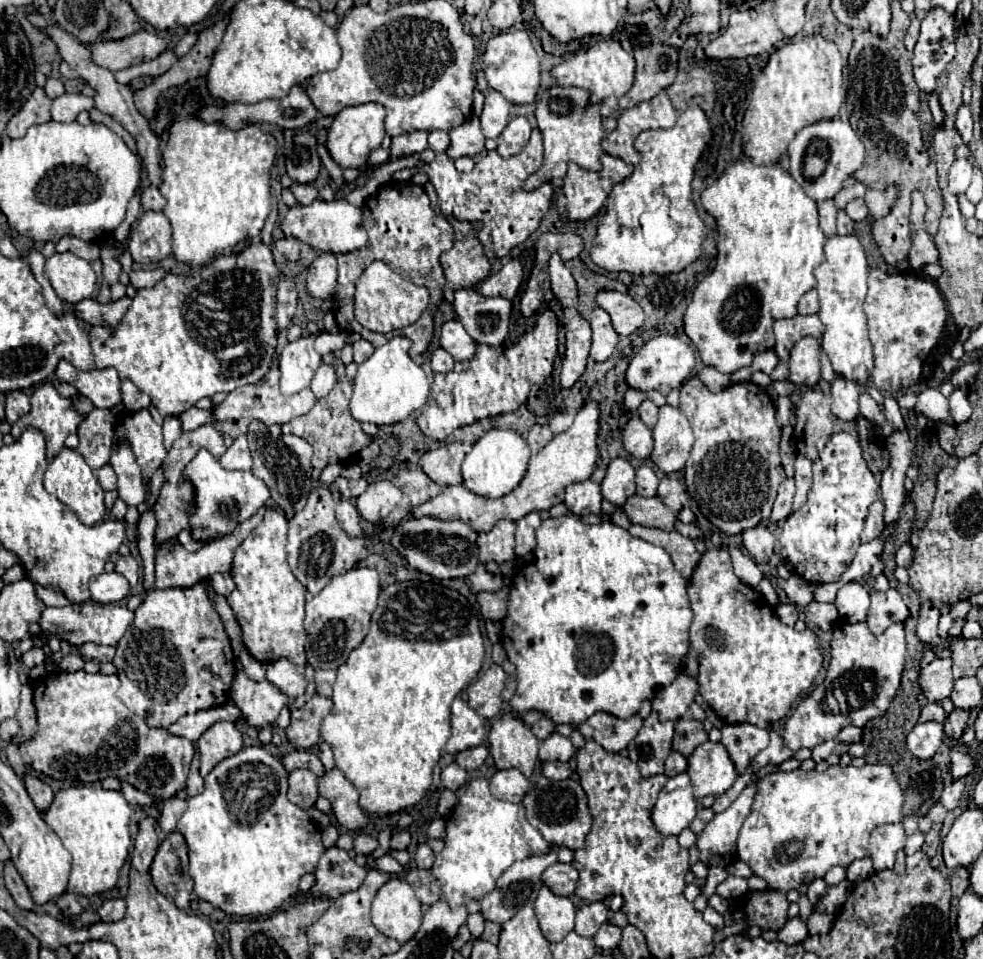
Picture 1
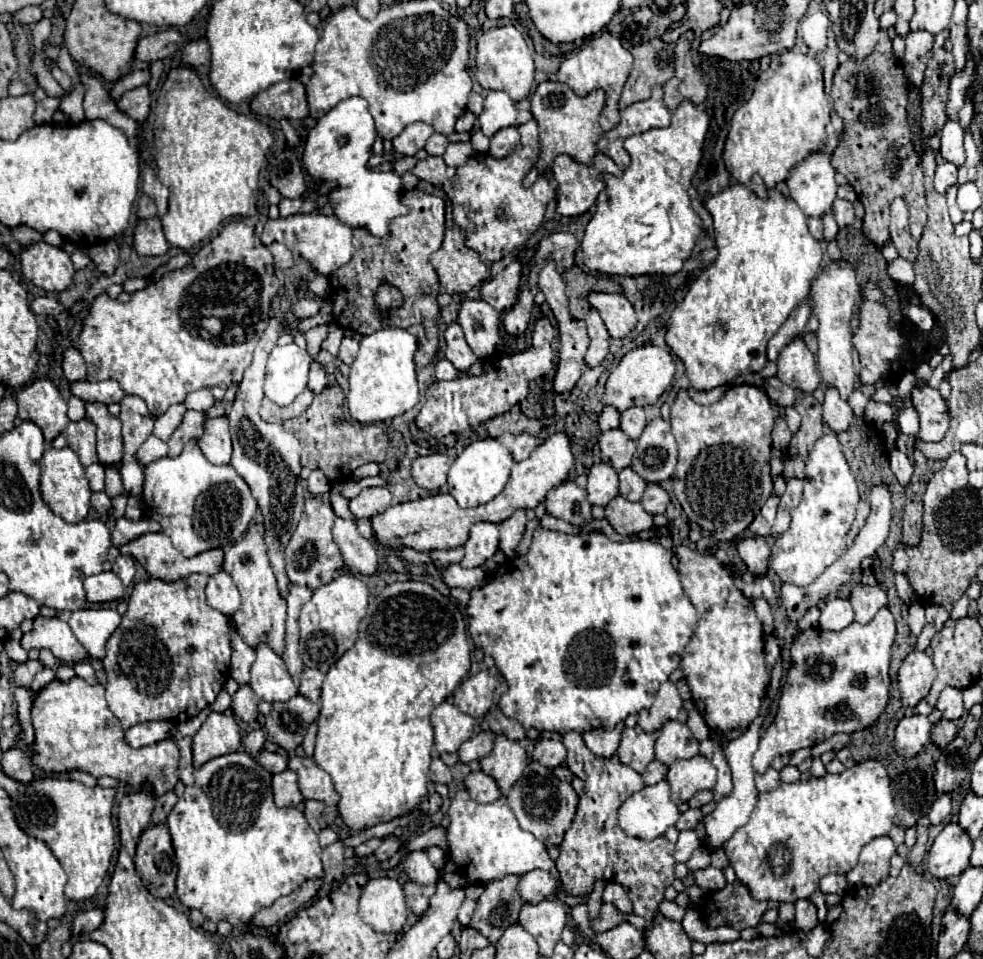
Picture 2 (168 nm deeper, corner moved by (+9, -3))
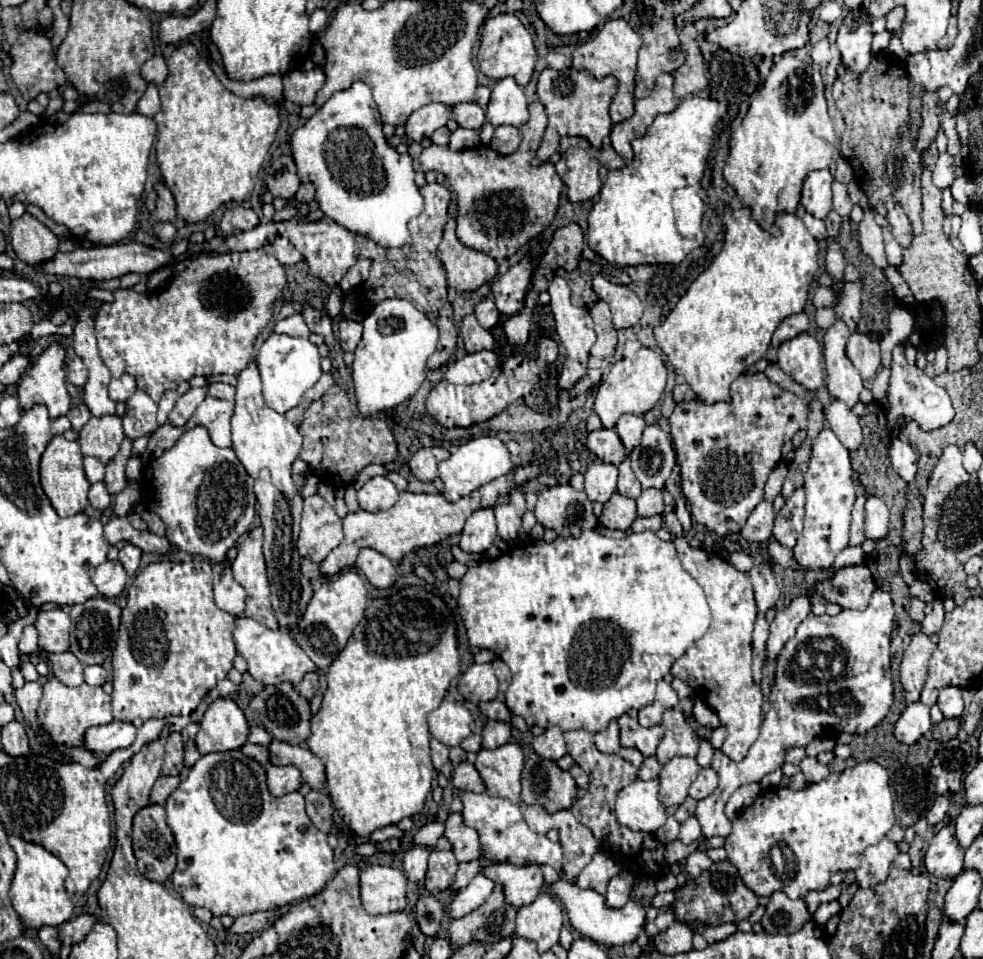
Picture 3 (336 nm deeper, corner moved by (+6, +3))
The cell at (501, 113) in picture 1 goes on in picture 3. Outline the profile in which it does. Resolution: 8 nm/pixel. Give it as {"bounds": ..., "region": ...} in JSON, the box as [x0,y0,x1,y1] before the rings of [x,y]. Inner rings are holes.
{"bounds":[487,78,529,126],"region":[[[503,78],[491,90],[491,100],[487,106],[487,120],[493,126],[511,124],[521,126],[529,118],[527,114],[527,100],[523,88],[515,84],[513,78]]]}

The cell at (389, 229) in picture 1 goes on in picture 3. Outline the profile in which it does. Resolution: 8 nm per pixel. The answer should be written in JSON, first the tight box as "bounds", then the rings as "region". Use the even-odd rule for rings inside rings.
{"bounds":[353,184,457,370],"region":[[[425,184],[419,192],[425,198],[425,208],[423,208],[423,214],[411,218],[409,222],[409,232],[413,238],[411,244],[399,246],[399,248],[383,248],[375,244],[369,236],[355,234],[357,244],[359,244],[359,258],[369,258],[373,264],[369,270],[369,278],[361,282],[359,286],[355,286],[353,294],[357,296],[357,300],[365,300],[365,302],[357,302],[359,306],[357,312],[361,314],[369,314],[379,302],[387,298],[407,298],[417,310],[423,310],[423,314],[427,314],[427,318],[431,318],[431,322],[439,326],[437,352],[427,360],[427,368],[433,370],[433,368],[447,364],[457,346],[453,308],[447,300],[445,268],[441,260],[437,258],[437,246],[443,238],[443,226],[447,222],[447,206],[451,202],[451,192],[443,184]]]}

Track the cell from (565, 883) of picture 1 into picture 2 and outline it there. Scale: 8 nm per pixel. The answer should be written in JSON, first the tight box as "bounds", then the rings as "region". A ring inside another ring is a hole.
{"bounds":[516,870,556,904],"region":[[[532,870],[520,876],[520,882],[516,886],[520,898],[528,904],[538,904],[540,900],[546,900],[556,890],[556,880],[544,870]]]}

